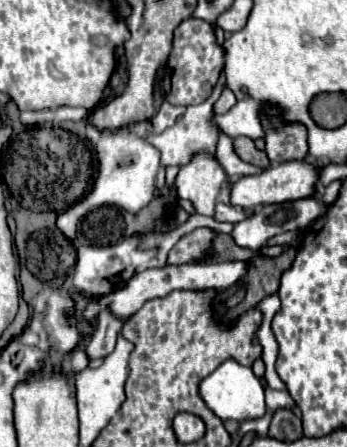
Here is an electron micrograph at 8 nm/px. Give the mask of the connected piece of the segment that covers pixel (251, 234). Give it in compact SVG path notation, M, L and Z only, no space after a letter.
M316 197L300 199L300 201L290 201L290 203L282 203L282 205L264 205L262 209L254 211L250 217L246 217L244 221L240 221L240 223L234 225L232 239L234 239L234 243L238 247L246 247L246 249L258 251L258 249L262 249L266 245L266 241L270 237L274 237L278 233L284 233L284 231L298 231L302 227L308 227L324 211L326 211L326 207Z

